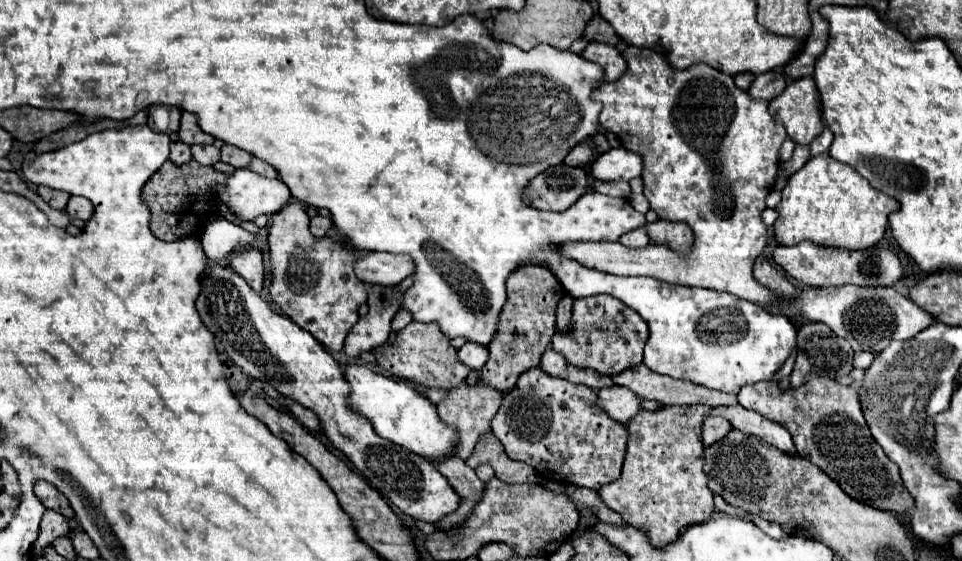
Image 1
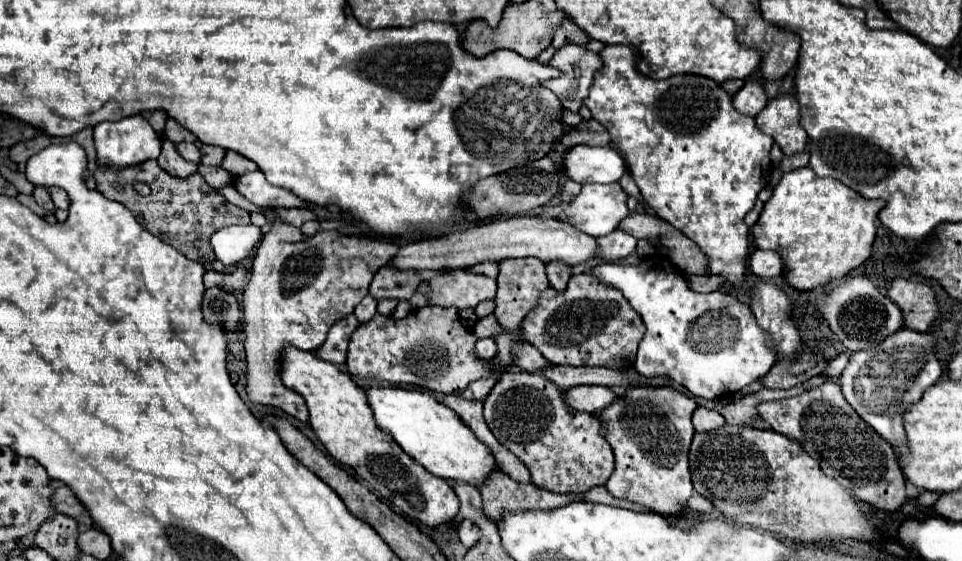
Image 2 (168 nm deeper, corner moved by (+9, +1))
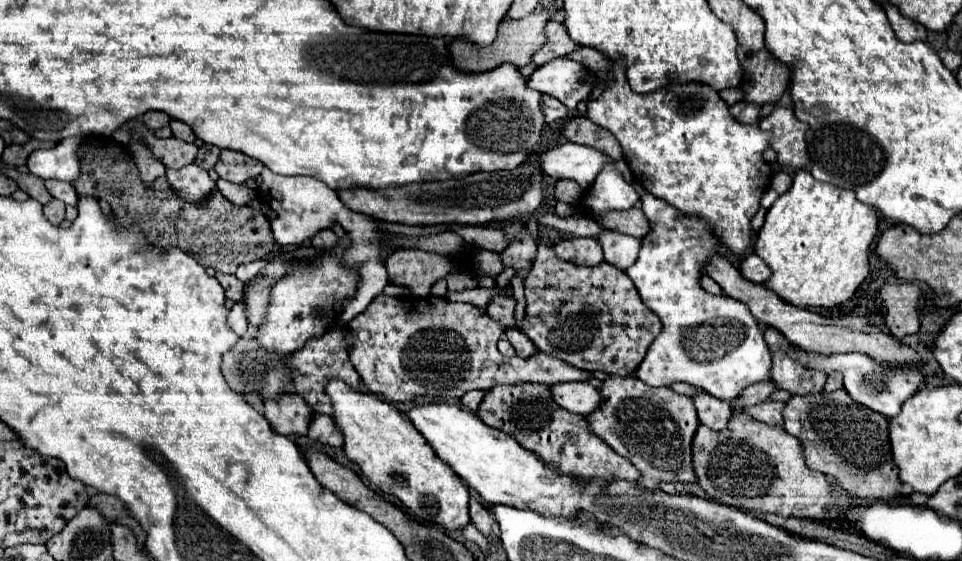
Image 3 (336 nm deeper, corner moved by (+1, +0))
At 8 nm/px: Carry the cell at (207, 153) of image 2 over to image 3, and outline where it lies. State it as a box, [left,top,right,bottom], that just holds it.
[196,144,220,170]

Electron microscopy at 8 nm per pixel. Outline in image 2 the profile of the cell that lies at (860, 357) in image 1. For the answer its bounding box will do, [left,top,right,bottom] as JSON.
[822,353,848,377]

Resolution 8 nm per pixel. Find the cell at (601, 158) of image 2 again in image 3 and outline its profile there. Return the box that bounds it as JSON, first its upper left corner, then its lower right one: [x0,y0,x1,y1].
[540,142,632,188]

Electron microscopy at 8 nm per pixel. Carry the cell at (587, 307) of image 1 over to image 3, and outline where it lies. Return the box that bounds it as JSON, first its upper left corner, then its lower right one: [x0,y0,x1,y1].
[486,242,662,376]

